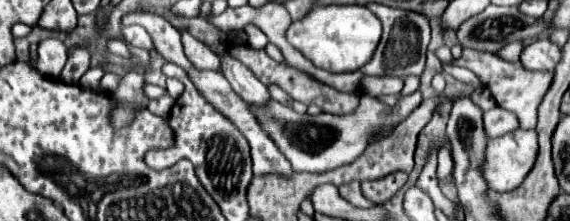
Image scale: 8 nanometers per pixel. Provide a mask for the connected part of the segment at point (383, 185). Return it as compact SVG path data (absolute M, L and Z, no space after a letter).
M396 171L396 173L390 173L390 175L374 179L374 181L364 181L362 193L366 199L370 199L372 203L378 205L378 203L388 201L406 183L406 179L408 179L408 175L404 171Z

